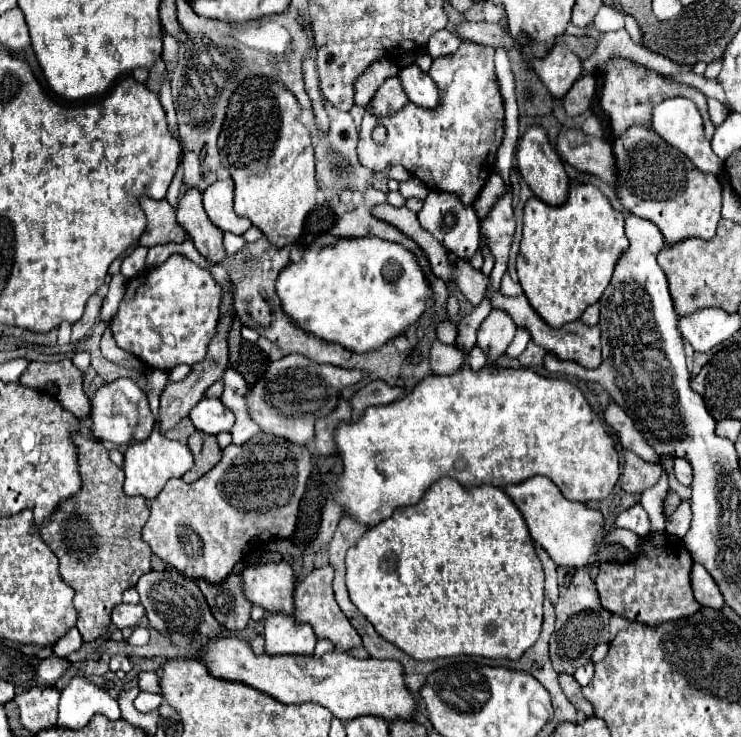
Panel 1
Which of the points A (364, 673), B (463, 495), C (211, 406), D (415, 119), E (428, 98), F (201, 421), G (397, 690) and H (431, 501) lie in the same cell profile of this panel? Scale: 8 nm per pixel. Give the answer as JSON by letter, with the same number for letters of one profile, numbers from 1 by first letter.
{"A":1,"B":2,"C":3,"D":4,"E":5,"F":3,"G":1,"H":2}

